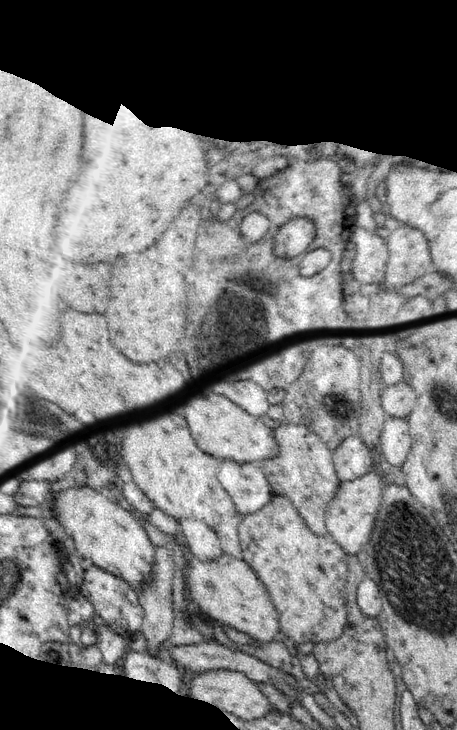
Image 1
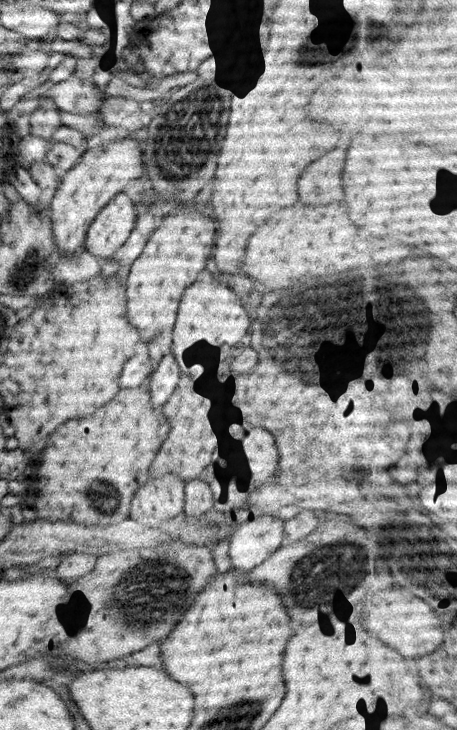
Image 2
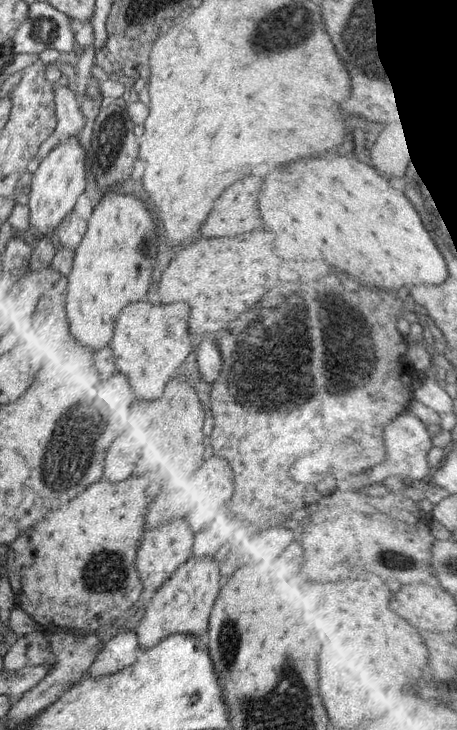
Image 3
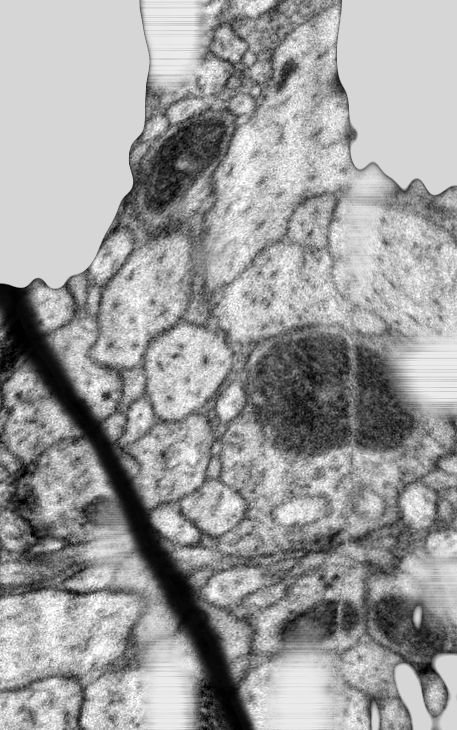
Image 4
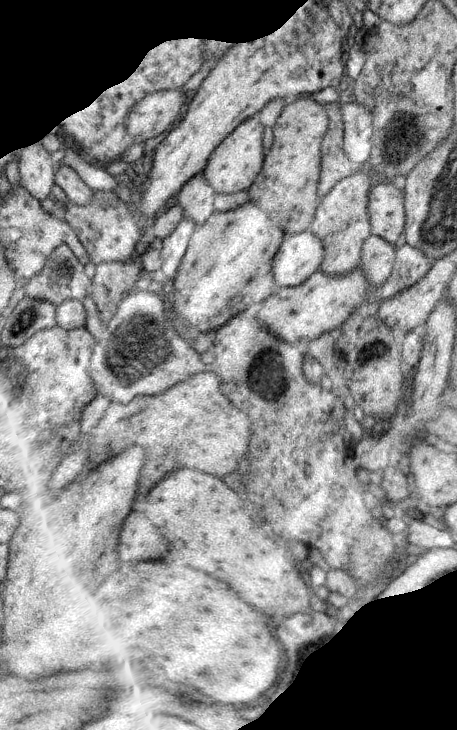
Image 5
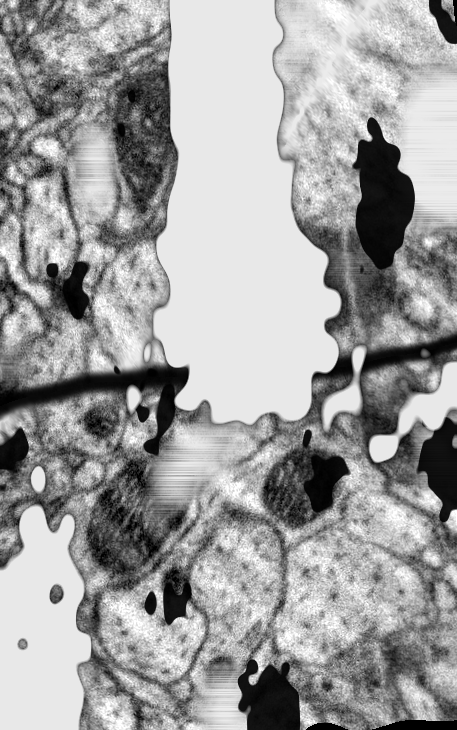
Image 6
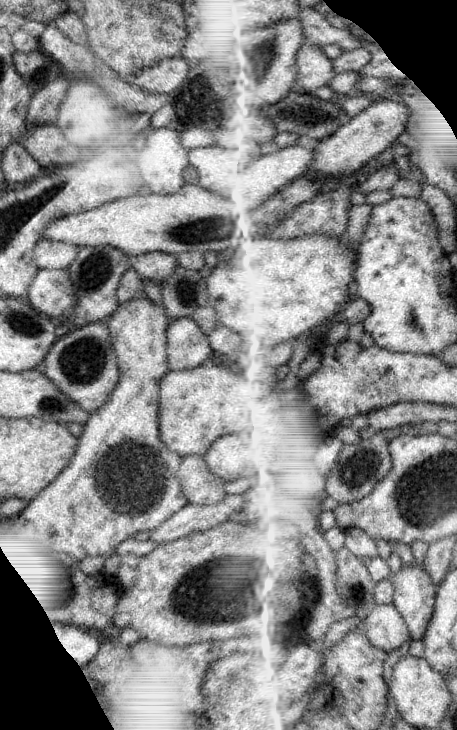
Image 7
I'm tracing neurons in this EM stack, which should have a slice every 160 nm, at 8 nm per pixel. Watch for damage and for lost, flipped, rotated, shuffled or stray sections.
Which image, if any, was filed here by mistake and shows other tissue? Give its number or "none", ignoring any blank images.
7

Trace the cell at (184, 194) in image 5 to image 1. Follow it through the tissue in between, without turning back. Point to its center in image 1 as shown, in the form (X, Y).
(204, 542)

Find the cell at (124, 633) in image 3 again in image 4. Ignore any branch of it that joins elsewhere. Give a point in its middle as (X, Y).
(96, 577)

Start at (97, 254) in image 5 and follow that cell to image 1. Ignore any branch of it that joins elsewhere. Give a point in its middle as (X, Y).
(115, 599)

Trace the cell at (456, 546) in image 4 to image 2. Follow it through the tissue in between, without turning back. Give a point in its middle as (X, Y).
(452, 502)

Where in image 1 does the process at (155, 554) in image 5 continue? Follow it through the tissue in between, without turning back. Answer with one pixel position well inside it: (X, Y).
(86, 288)

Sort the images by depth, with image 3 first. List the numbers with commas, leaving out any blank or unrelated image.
3, 4, 2, 6, 1, 5

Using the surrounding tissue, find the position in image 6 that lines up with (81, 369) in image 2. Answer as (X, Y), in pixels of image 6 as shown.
(66, 355)

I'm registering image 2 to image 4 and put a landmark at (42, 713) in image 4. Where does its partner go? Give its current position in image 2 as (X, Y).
(26, 691)

